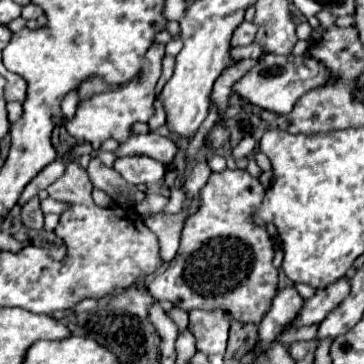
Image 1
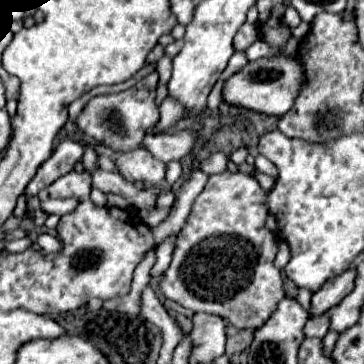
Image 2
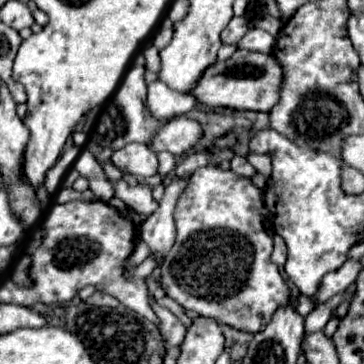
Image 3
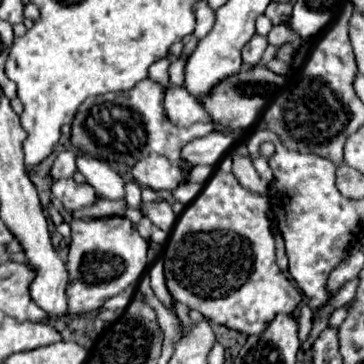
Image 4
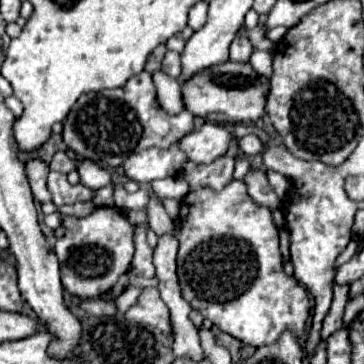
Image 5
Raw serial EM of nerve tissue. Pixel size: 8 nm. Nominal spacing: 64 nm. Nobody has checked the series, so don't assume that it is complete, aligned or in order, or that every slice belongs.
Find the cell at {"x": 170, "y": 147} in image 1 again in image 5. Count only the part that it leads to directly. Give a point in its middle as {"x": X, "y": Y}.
{"x": 210, "y": 143}

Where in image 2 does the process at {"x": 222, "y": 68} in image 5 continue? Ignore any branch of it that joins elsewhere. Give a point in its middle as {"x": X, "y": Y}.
{"x": 270, "y": 86}

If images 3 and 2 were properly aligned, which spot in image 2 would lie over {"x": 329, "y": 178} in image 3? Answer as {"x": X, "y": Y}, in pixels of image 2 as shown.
{"x": 333, "y": 181}

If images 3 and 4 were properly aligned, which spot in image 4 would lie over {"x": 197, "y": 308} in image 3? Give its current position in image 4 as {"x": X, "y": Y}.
{"x": 193, "y": 305}

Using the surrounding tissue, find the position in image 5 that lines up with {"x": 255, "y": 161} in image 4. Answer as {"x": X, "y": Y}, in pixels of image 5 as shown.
{"x": 265, "y": 168}

